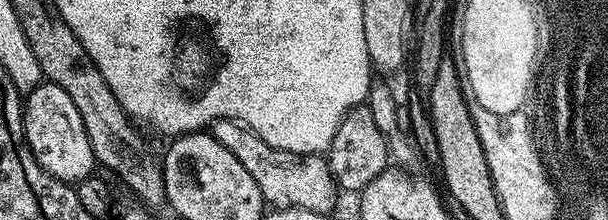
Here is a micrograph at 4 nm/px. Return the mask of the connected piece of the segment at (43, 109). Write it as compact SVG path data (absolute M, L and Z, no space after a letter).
M41 81L40 85L27 94L22 113L24 138L28 142L30 152L51 178L67 184L79 184L93 173L92 166L95 167L97 161L90 148L82 116L78 116L74 100L70 100L70 96L66 96L66 92L58 88L58 84Z

